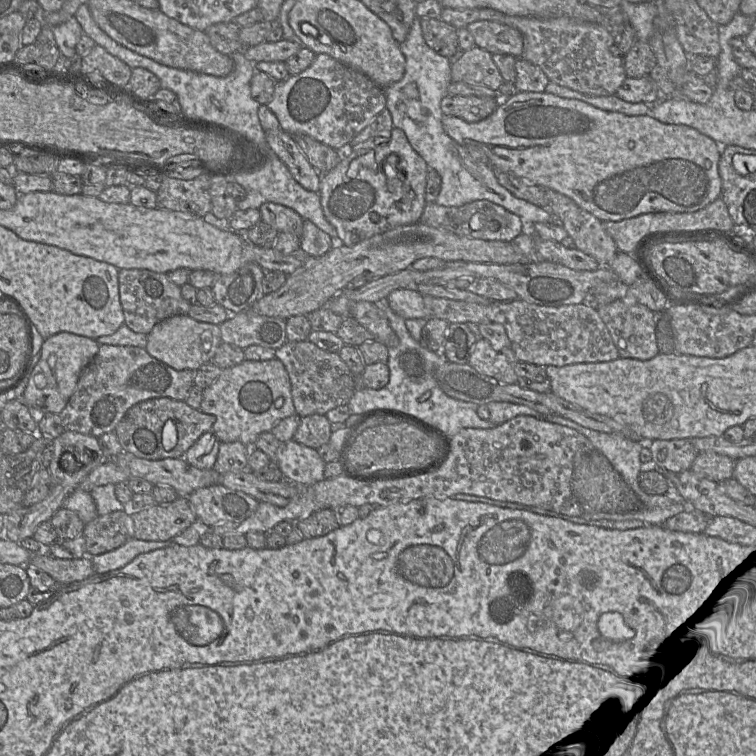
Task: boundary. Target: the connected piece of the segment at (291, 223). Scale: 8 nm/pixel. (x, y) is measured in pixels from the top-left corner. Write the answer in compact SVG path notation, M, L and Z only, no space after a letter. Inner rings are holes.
M266 202L259 207L263 222L278 232L288 232L299 237L303 231L303 218L294 210L281 204Z

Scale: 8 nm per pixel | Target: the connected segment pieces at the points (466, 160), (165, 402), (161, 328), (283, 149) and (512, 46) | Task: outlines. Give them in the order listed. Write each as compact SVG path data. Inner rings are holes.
M415 17L407 38L399 44L405 56L405 72L402 79L385 88L386 109L390 112L393 126L401 129L412 148L441 176L441 190L435 201L442 206L459 207L476 200L488 200L518 215L526 227L549 222L545 208L515 197L497 180L491 164L474 161L467 149L455 142L443 129L441 101L447 95L452 82L451 64L424 40L420 18Z
M161 397L139 402L129 408L114 432L123 452L147 460L163 460L183 457L203 434L212 430L214 422L215 416L194 409L185 401Z
M176 315L157 323L147 335L146 351L157 360L177 371L198 370L212 362L218 346L222 343L219 325L199 322L187 315Z
M265 131L269 147L287 166L294 179L305 189L319 192L321 175L309 163L293 137L283 131Z
M478 20L465 28L472 34L476 46L491 54L522 56L524 41L522 33L511 26L489 20Z

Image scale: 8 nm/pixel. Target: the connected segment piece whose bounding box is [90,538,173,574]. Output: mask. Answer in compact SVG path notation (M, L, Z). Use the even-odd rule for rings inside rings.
M136 538L129 539L122 546L91 558L94 572L104 574L120 569L130 563L138 555L153 550L166 548L172 544L172 540L144 541Z

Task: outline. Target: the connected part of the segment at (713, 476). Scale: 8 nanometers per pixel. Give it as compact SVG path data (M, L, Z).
M703 452L698 454L690 470L699 477L720 483L733 476L735 462L725 455L714 452Z

